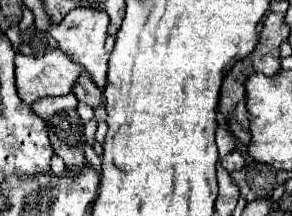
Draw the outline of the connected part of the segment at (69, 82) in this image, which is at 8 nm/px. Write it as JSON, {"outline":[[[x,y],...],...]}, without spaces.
{"outline":[[[60,48],[50,50],[42,58],[16,56],[16,88],[26,104],[34,104],[44,96],[70,94],[82,74],[86,70]]]}

